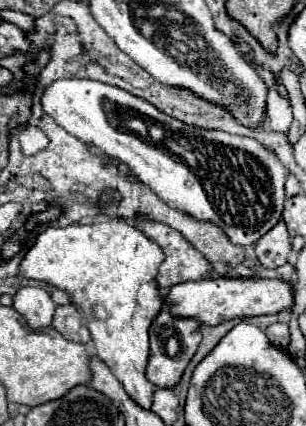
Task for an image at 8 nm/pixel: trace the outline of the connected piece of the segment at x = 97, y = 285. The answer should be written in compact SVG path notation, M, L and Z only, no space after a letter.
M103 219L93 225L47 227L19 263L27 279L45 281L65 293L85 317L97 357L123 383L125 391L143 409L151 407L155 385L145 377L149 359L149 327L163 309L155 283L163 251L139 229L123 219Z

